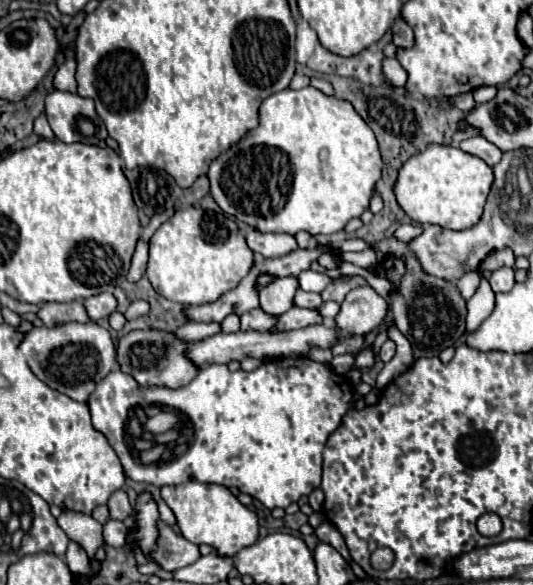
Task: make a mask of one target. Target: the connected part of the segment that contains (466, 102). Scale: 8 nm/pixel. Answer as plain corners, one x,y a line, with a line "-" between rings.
466,93
466,95
458,95
458,97
450,99
450,105
462,109
464,113
470,113
476,107
476,101
472,99
472,93

